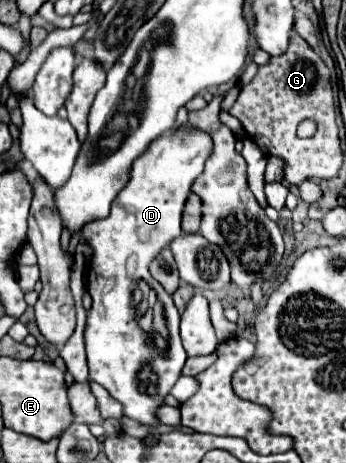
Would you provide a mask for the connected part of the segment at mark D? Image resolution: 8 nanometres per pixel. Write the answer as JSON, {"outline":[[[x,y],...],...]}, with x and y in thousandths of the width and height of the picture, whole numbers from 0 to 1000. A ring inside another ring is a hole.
{"outline":[[[538,270],[520,283],[497,283],[491,292],[451,300],[451,309],[439,309],[439,317],[428,317],[428,330],[405,335],[393,343],[393,352],[382,356],[376,391],[347,413],[341,430],[324,438],[324,456],[318,456],[312,473],[301,473],[301,477],[289,473],[277,482],[260,482],[237,499],[237,508],[254,516],[254,529],[272,538],[272,559],[266,559],[266,577],[254,590],[254,633],[266,641],[266,667],[254,672],[254,693],[249,693],[249,762],[254,762],[260,819],[289,827],[335,866],[347,866],[358,875],[364,901],[393,905],[422,918],[457,918],[445,888],[468,875],[474,857],[491,849],[491,840],[514,823],[520,801],[538,780],[538,758],[520,741],[520,719],[514,719],[520,680],[503,659],[480,659],[480,667],[474,667],[474,685],[486,689],[486,749],[468,762],[445,762],[445,754],[434,749],[439,724],[422,719],[399,702],[399,689],[393,689],[393,672],[387,672],[387,654],[382,654],[382,629],[393,620],[393,607],[376,607],[370,564],[376,564],[376,581],[405,581],[387,572],[434,572],[434,564],[480,529],[491,529],[491,521],[509,516],[509,508],[526,508],[520,473],[526,473],[532,430],[543,430],[543,421],[549,421],[555,387],[566,387],[566,378],[578,378],[578,369],[590,365],[590,348],[595,348],[607,322],[613,322],[613,300],[601,300],[601,292],[590,292],[590,283],[566,283]],[[416,788],[434,788],[439,801],[457,810],[457,827],[439,836],[439,844],[428,844],[434,836],[416,840],[410,832],[399,832],[399,801]]]}

